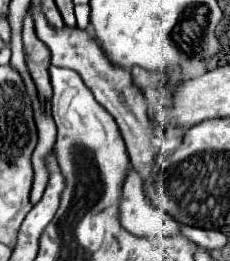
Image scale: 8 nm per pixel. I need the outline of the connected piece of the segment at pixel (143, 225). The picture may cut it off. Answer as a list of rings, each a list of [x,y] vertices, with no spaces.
[[[130,167],[124,183],[122,183],[122,195],[120,195],[120,223],[126,231],[138,237],[152,237],[152,235],[162,235],[162,237],[172,237],[172,235],[182,235],[180,225],[164,215],[162,211],[154,211],[150,203],[146,203],[144,191],[142,189],[142,177]]]

